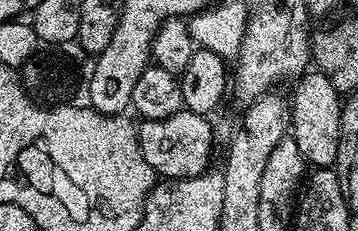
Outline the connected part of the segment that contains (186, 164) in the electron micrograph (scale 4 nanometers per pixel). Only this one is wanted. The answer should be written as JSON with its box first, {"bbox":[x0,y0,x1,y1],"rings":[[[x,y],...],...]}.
{"bbox":[137,107,213,179],"rings":[[[182,107],[167,119],[142,120],[137,125],[137,142],[143,151],[143,159],[151,163],[154,174],[165,179],[200,177],[209,165],[213,153],[213,125],[209,117],[192,113]]]}

